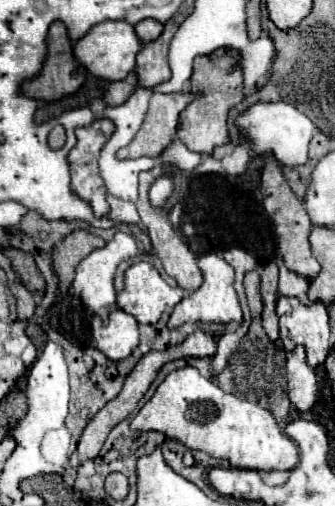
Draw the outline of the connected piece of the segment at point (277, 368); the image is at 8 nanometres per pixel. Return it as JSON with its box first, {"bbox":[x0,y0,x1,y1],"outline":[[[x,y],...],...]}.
{"bbox":[216,271,290,419],"outline":[[[258,271],[246,273],[244,289],[246,289],[250,311],[252,311],[252,325],[248,333],[242,337],[226,369],[216,377],[216,381],[218,381],[218,387],[242,399],[262,405],[264,409],[272,411],[276,419],[284,419],[290,409],[290,401],[286,395],[286,351],[278,347],[278,343],[270,341],[266,331],[262,329],[262,307],[264,305],[262,305],[262,295],[260,295],[260,273]]]}

